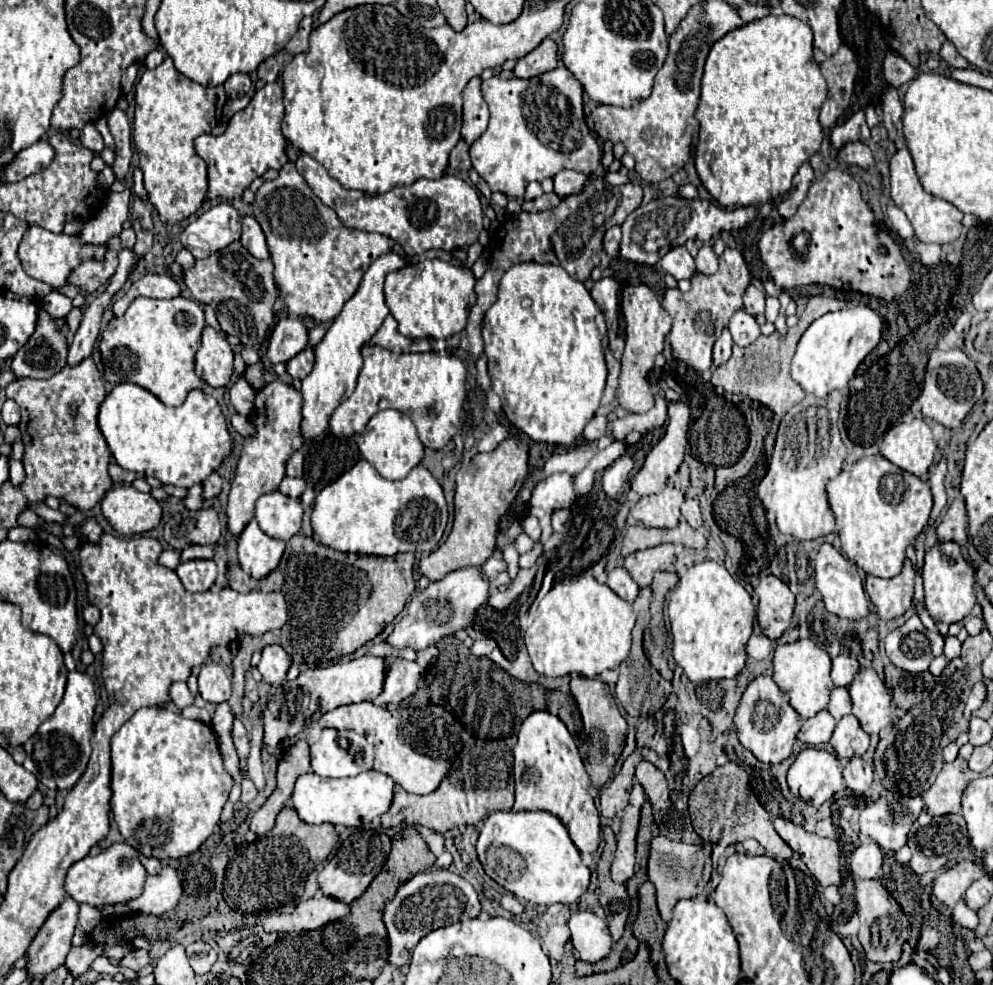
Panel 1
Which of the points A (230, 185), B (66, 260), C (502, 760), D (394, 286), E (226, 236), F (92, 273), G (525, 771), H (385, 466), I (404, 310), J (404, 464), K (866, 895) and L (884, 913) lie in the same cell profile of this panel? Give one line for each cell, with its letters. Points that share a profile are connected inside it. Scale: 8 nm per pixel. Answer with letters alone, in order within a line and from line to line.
A
B
C
D I
E
F
G
H J
K L

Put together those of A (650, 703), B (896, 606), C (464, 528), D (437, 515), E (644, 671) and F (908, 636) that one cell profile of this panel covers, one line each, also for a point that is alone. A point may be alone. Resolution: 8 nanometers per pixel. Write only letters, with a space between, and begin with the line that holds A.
A E
B
C
D
F

